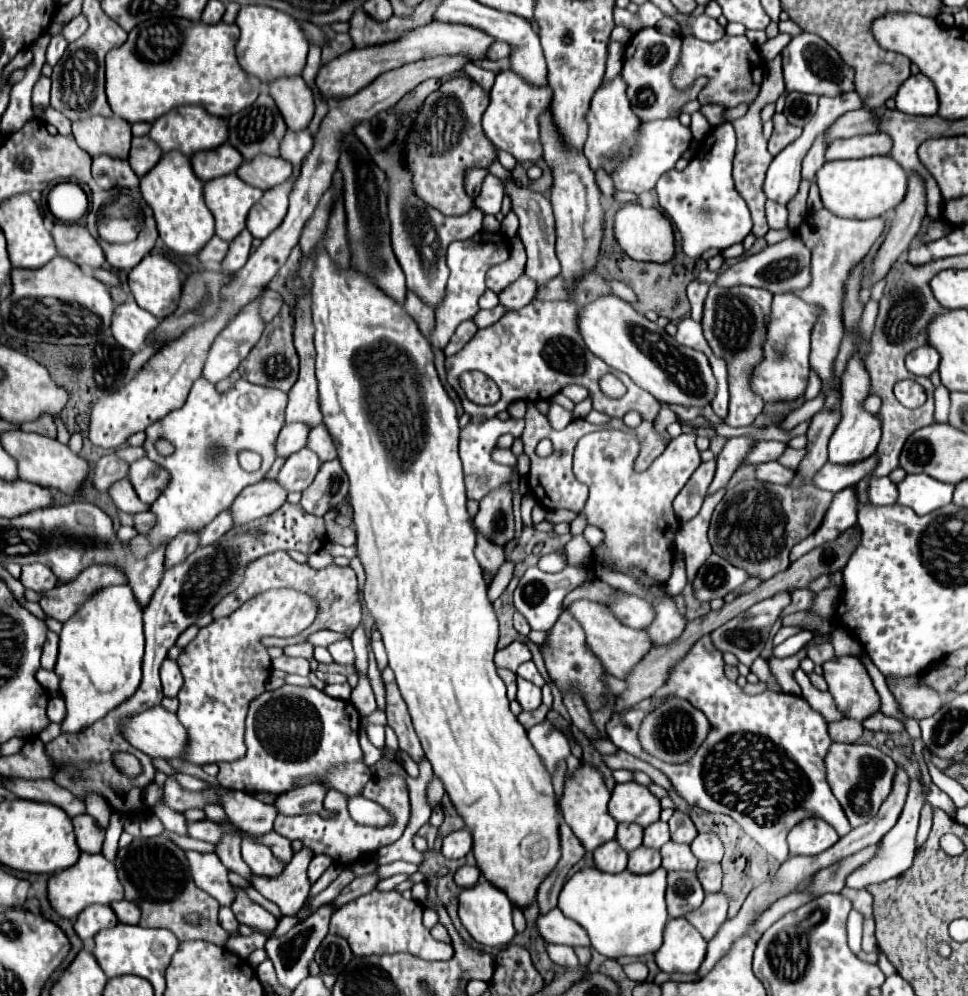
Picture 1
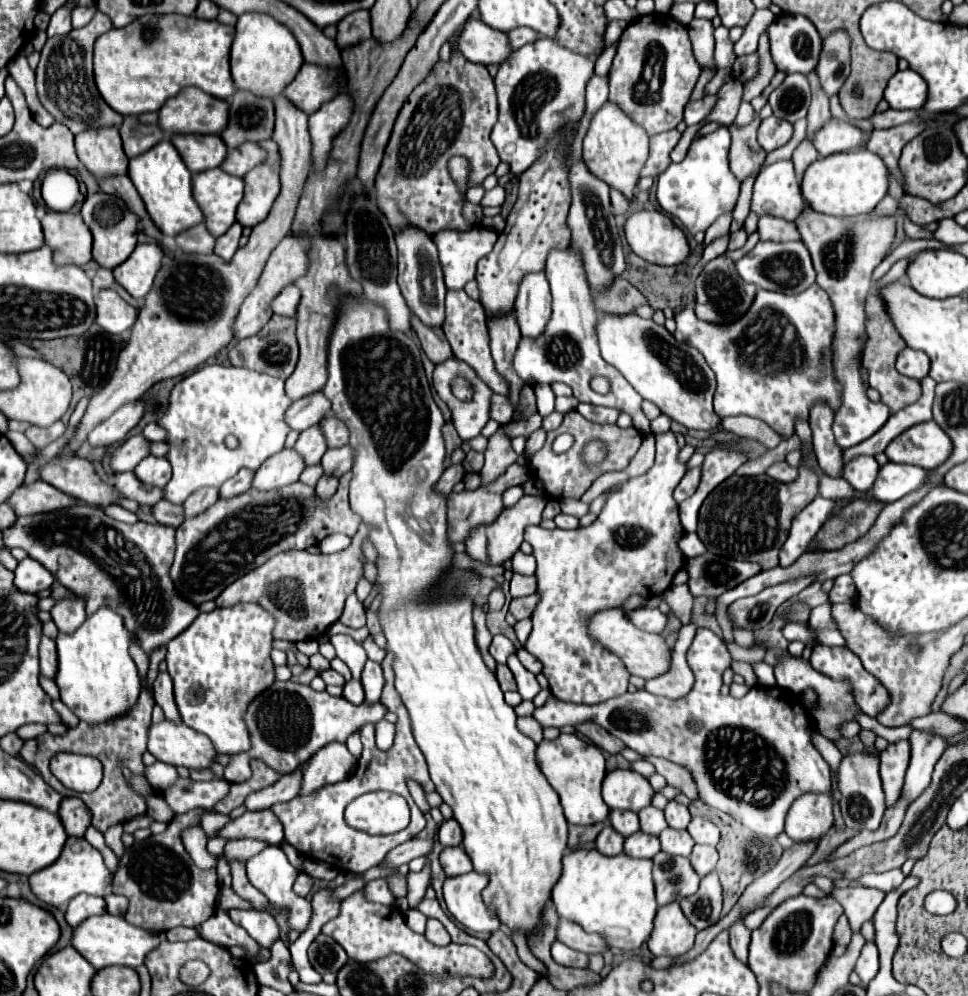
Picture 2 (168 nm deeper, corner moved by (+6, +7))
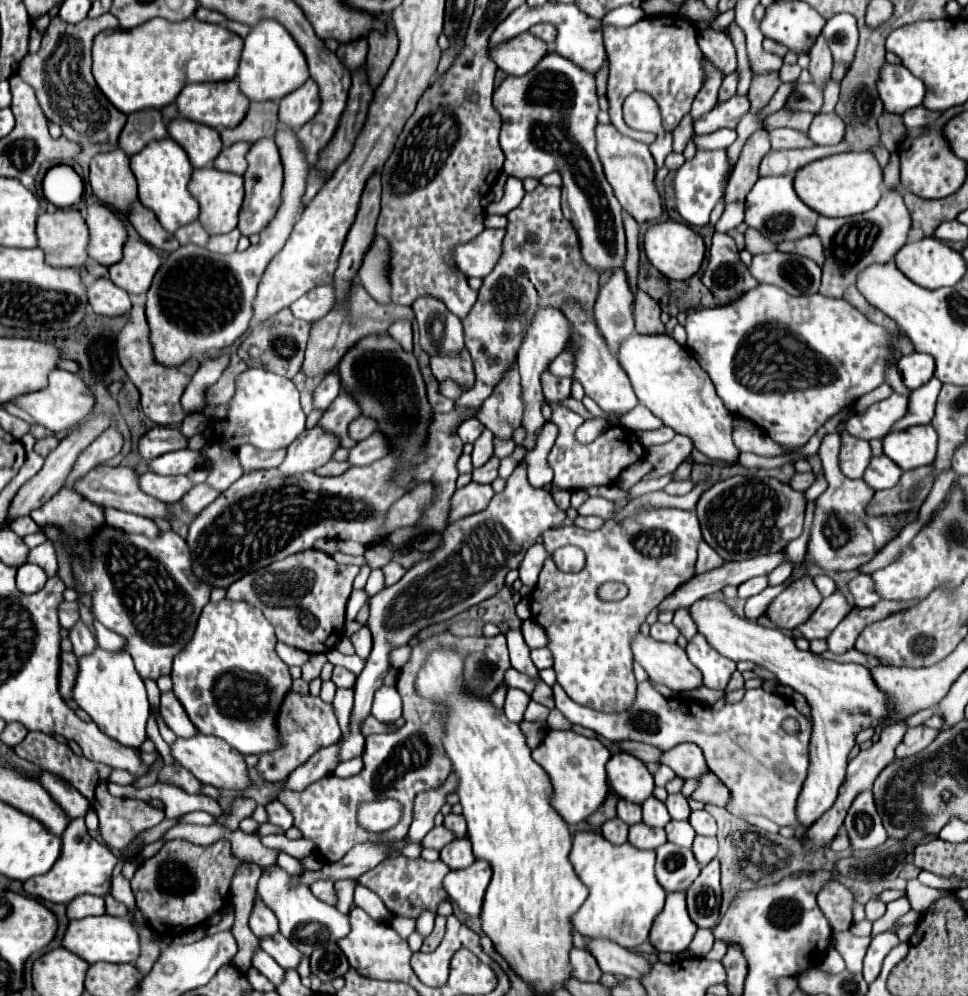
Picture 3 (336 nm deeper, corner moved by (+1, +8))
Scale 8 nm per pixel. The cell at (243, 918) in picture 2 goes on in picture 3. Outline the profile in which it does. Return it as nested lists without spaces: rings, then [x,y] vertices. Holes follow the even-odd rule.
[[[275,935],[273,939],[261,939],[261,949],[269,953],[283,969],[297,969],[301,963],[301,951],[297,951],[283,935]]]

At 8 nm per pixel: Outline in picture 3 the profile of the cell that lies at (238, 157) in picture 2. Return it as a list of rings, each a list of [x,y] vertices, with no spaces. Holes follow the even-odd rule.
[[[235,143],[231,147],[225,147],[221,151],[221,155],[217,155],[217,161],[213,163],[219,171],[229,171],[235,175],[243,175],[247,169],[247,151],[249,151],[249,143]]]

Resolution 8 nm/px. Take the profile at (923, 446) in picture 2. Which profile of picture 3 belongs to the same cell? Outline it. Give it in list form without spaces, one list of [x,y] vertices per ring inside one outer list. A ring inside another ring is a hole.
[[[931,425],[891,431],[883,437],[883,453],[903,471],[929,465],[937,455],[937,431]]]

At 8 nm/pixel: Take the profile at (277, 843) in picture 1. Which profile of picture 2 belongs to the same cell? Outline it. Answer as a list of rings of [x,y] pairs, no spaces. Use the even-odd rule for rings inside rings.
[[[272,810],[244,812],[240,818],[230,820],[216,836],[224,838],[254,838],[266,844],[278,846],[284,840],[282,824],[276,820]]]

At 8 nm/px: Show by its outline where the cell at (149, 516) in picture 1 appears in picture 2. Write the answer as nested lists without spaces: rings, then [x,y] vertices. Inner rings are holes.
[[[160,500],[152,506],[152,516],[158,524],[178,528],[184,520],[184,510],[182,510],[182,506],[176,508],[174,504],[168,504],[168,500]]]

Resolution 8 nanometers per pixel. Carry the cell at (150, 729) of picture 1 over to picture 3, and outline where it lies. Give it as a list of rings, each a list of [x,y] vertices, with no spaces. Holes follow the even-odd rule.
[[[199,733],[191,739],[177,739],[171,745],[171,755],[175,761],[179,761],[185,769],[189,769],[205,785],[213,785],[213,787],[227,789],[227,791],[245,791],[253,785],[253,781],[247,773],[245,757],[239,751],[235,751],[233,747],[229,747],[225,741],[221,741],[219,737]]]

